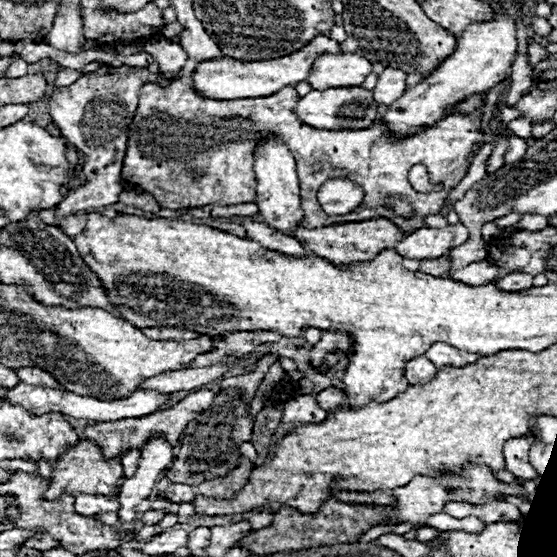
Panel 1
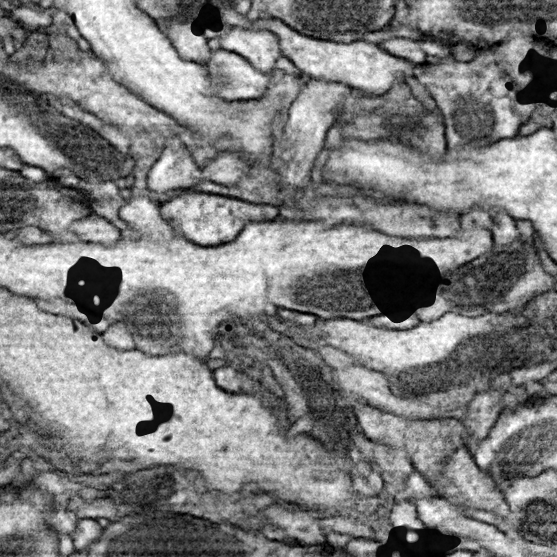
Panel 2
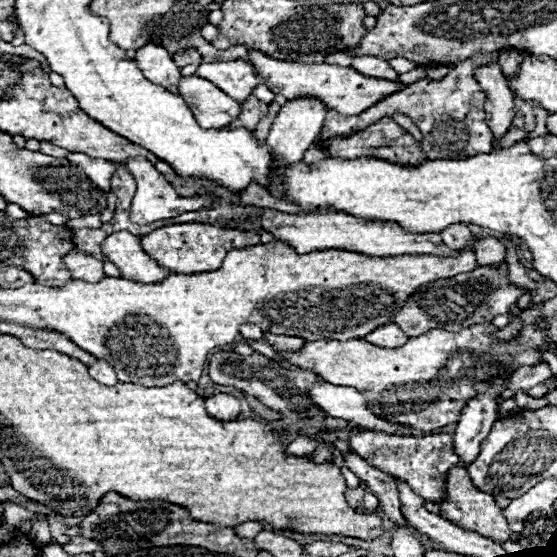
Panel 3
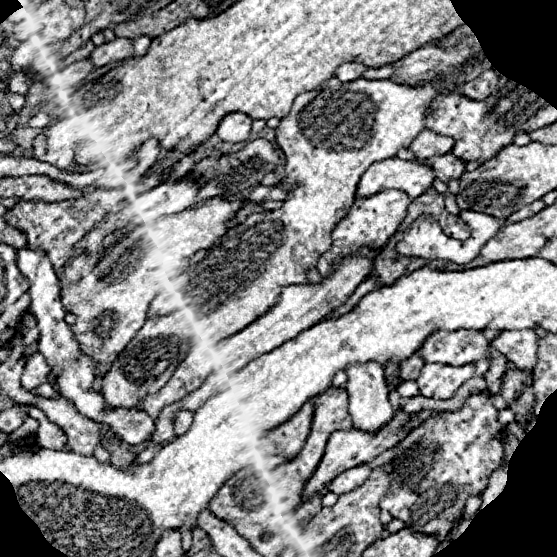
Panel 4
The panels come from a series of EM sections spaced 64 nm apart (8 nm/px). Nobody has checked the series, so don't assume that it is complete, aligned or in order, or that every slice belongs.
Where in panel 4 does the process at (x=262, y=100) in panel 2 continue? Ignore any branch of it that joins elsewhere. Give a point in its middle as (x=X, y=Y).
(x=411, y=365)

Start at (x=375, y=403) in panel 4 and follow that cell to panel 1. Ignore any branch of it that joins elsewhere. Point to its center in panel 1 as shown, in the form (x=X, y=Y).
(x=277, y=195)

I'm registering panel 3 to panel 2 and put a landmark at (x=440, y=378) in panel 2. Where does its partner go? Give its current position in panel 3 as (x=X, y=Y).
(x=430, y=394)

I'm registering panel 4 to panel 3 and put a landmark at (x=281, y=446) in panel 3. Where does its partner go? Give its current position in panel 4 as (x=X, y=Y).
(x=168, y=136)

